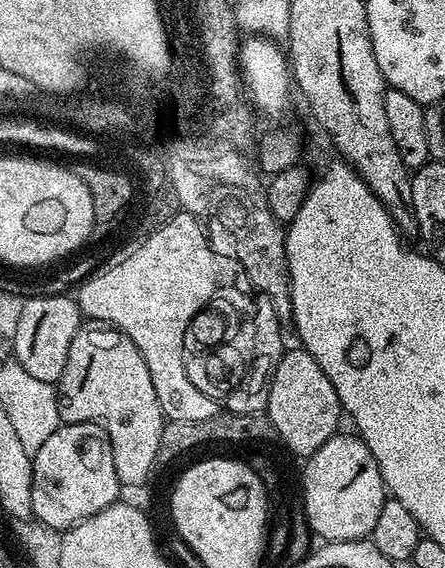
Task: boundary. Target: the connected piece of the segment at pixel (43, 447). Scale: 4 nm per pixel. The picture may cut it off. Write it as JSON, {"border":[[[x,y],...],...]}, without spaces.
{"border":[[[67,422],[59,425],[58,430],[52,432],[52,436],[48,436],[48,440],[44,440],[44,444],[40,444],[40,448],[32,456],[32,515],[38,522],[52,530],[65,532],[77,522],[82,522],[85,518],[90,518],[104,508],[114,505],[120,498],[118,490],[120,491],[120,483],[116,476],[116,464],[112,464],[112,444],[106,434],[106,429],[98,422]]]}

